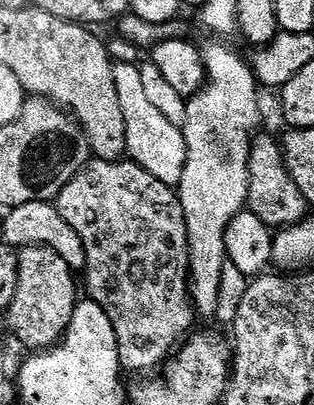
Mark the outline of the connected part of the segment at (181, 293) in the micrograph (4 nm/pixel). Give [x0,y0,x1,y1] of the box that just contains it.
[55,160,195,371]

